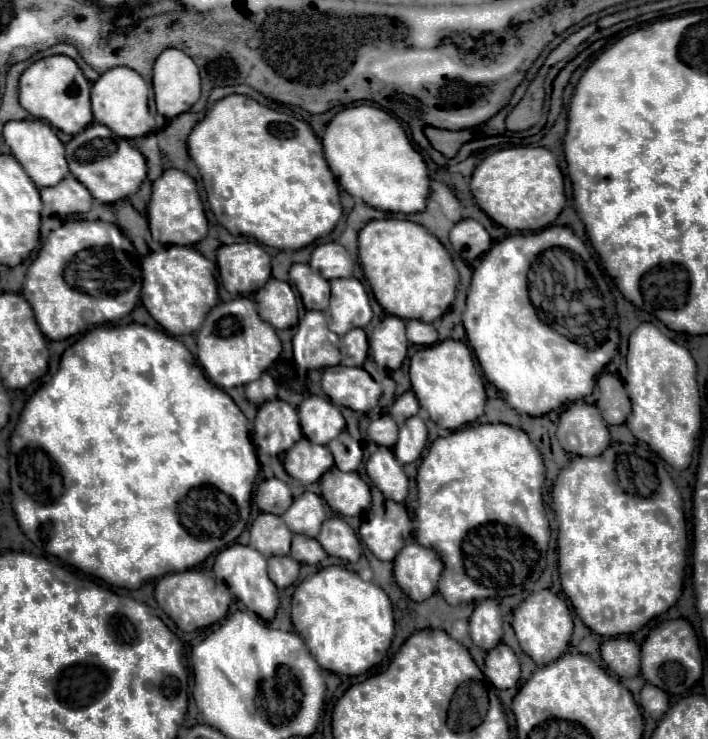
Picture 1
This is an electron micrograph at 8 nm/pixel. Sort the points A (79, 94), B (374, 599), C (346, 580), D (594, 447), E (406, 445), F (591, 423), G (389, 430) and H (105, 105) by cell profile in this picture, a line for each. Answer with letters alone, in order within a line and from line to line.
A
B C
D F
E
G
H

